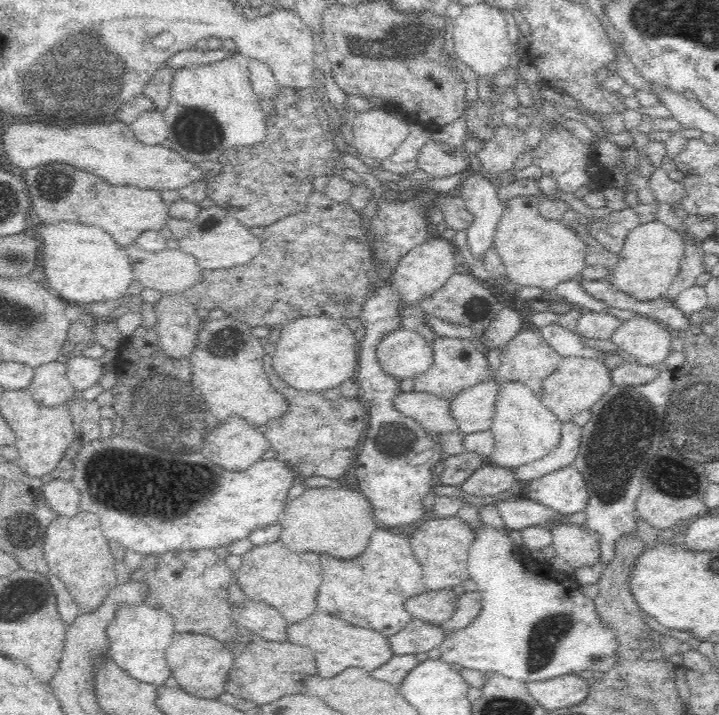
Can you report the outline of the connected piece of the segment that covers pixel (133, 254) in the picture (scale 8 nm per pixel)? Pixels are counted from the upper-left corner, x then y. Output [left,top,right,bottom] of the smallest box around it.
[125,243,201,293]

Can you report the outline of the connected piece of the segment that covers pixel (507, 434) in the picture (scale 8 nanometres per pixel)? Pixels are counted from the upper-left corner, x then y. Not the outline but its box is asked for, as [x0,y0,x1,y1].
[489,381,562,472]

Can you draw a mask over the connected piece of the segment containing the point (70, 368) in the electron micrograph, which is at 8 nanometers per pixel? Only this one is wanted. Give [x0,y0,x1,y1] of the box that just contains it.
[66,353,102,392]

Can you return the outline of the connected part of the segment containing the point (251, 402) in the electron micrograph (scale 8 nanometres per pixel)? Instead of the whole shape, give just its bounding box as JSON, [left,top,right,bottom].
[189,317,287,426]

